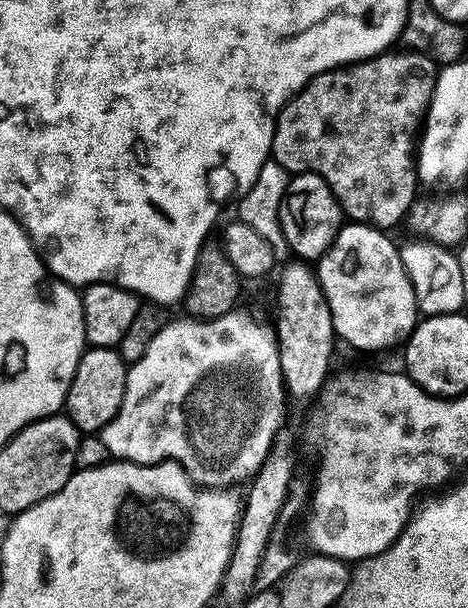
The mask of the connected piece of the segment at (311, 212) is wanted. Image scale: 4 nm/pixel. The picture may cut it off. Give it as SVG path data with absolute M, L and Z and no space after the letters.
M300 172L290 177L280 206L280 228L290 251L300 261L315 262L324 256L344 223L343 207L337 202L333 190L329 190L325 178L316 172Z

